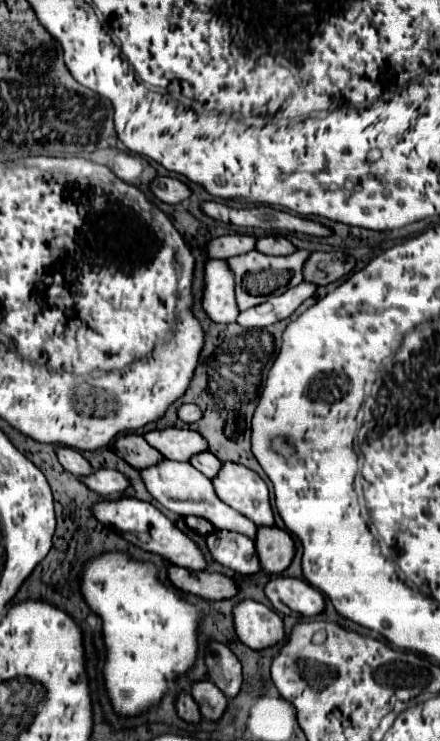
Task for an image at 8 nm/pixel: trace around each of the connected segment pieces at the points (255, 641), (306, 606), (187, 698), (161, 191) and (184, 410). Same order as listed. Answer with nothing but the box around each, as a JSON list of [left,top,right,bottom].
[[232,599,282,649],[264,577,324,617],[176,691,200,723],[152,177,190,205],[176,403,200,423]]

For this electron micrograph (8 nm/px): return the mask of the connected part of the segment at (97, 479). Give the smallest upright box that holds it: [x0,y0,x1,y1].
[80,469,128,497]

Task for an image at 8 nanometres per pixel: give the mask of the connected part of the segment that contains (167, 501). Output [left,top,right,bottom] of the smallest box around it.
[140,459,256,539]

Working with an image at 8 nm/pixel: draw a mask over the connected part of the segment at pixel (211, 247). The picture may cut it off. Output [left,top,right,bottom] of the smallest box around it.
[204,235,256,259]

